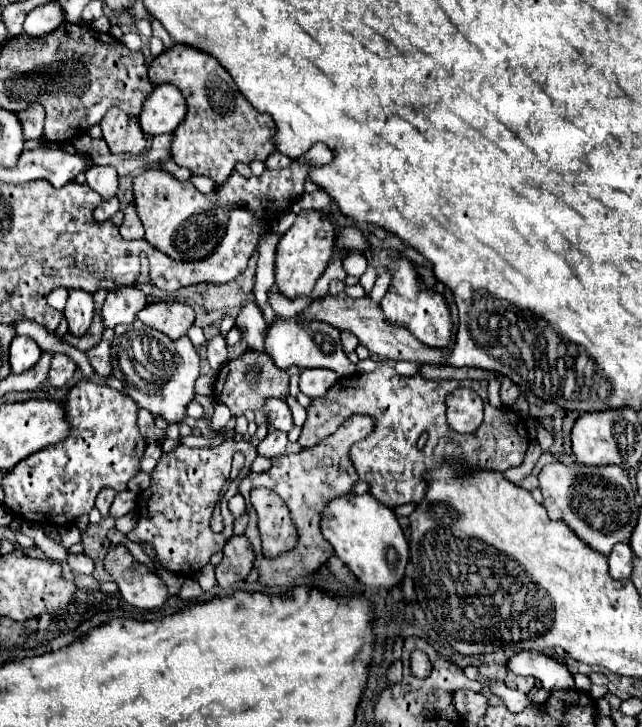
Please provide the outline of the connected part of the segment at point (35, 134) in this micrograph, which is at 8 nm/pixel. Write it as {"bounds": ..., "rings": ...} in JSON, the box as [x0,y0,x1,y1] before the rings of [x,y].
{"bounds":[18,104,44,138],"rings":[[[30,104],[26,110],[18,112],[18,118],[22,122],[24,128],[24,138],[42,138],[42,126],[44,126],[44,114],[42,114],[42,106]]]}

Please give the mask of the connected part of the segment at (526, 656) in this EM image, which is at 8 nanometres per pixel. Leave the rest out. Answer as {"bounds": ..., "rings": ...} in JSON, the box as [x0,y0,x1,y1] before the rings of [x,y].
{"bounds":[508,652,576,692],"rings":[[[520,652],[510,658],[508,670],[520,676],[532,676],[540,678],[544,690],[554,692],[554,690],[576,690],[574,686],[574,676],[566,668],[566,664],[558,662],[556,658],[542,654],[542,652]]]}

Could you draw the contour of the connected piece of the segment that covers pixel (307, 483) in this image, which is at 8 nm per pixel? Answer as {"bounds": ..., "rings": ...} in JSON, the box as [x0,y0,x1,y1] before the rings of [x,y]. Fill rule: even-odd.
{"bounds":[240,414,374,588],"rings":[[[354,414],[350,416],[332,436],[324,438],[318,446],[314,448],[304,448],[302,452],[296,454],[284,454],[272,460],[272,468],[268,472],[256,474],[252,472],[246,480],[242,480],[240,484],[240,494],[246,500],[246,510],[250,514],[250,522],[248,528],[244,530],[244,534],[250,538],[250,544],[256,550],[256,562],[254,566],[260,570],[260,582],[264,586],[284,586],[290,588],[294,584],[294,580],[298,576],[306,576],[310,572],[316,572],[332,554],[332,546],[322,538],[320,532],[320,514],[322,514],[322,506],[326,506],[326,502],[330,502],[330,498],[346,494],[354,488],[358,474],[354,470],[354,464],[350,460],[350,446],[362,438],[366,438],[370,432],[374,430],[374,420],[370,416],[362,416],[362,414]],[[254,488],[270,488],[274,492],[278,492],[280,498],[284,498],[284,502],[288,504],[294,524],[298,528],[300,534],[300,542],[294,548],[294,552],[286,552],[274,560],[268,560],[262,556],[262,548],[260,548],[260,540],[258,540],[258,520],[256,520],[256,510],[250,504],[250,492]]]}

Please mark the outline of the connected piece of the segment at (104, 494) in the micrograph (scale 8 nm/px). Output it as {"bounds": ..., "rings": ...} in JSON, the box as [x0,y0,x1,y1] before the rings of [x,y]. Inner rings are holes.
{"bounds":[96,488,116,516],"rings":[[[104,488],[104,490],[98,494],[98,498],[96,498],[96,508],[100,510],[102,516],[108,514],[108,508],[110,508],[114,496],[116,496],[116,492],[114,492],[112,488]]]}

